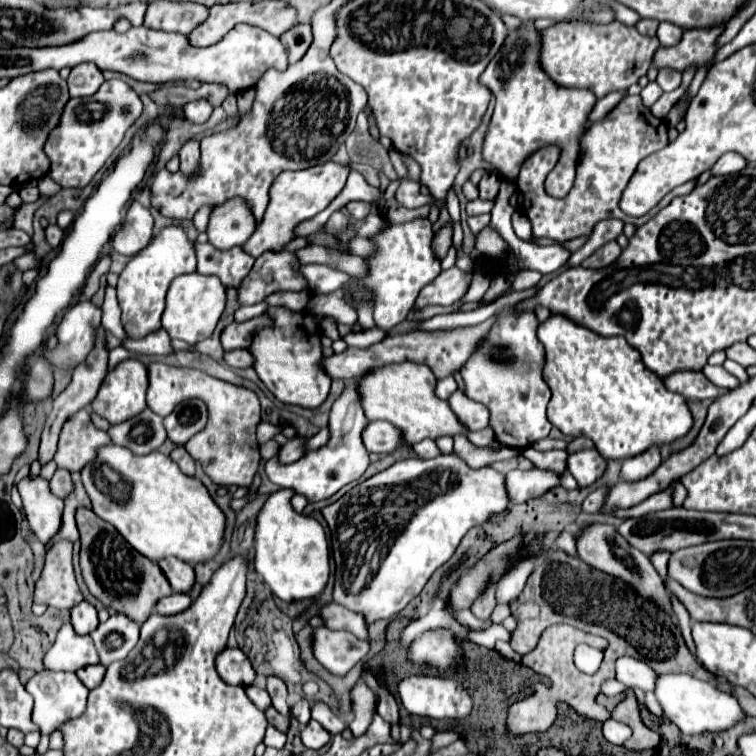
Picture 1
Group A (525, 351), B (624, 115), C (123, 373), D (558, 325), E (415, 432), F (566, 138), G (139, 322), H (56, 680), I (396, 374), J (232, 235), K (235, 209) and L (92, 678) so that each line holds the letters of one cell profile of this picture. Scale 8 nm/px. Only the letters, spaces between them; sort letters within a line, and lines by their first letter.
A
B
C
D
E I
F
G
H
J K
L

